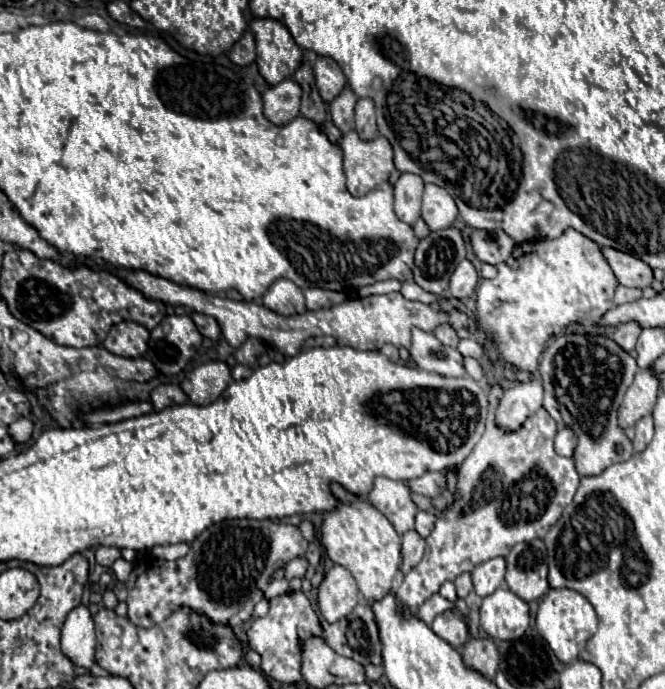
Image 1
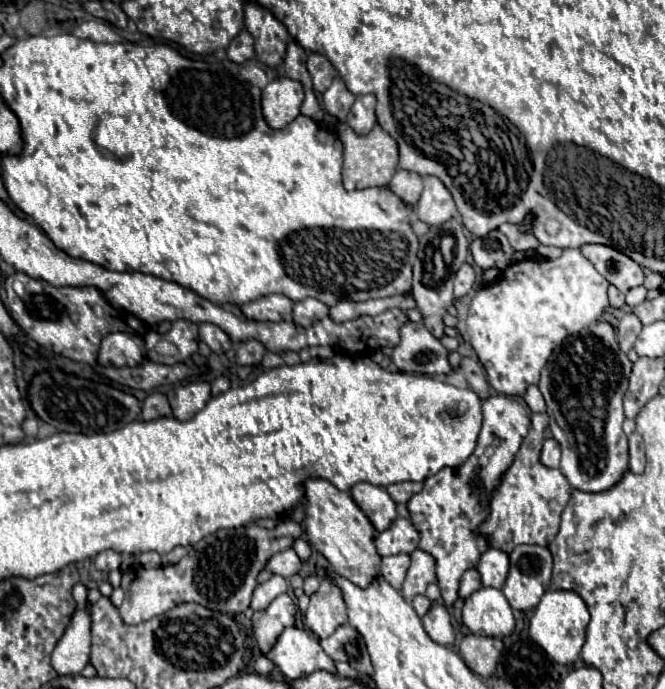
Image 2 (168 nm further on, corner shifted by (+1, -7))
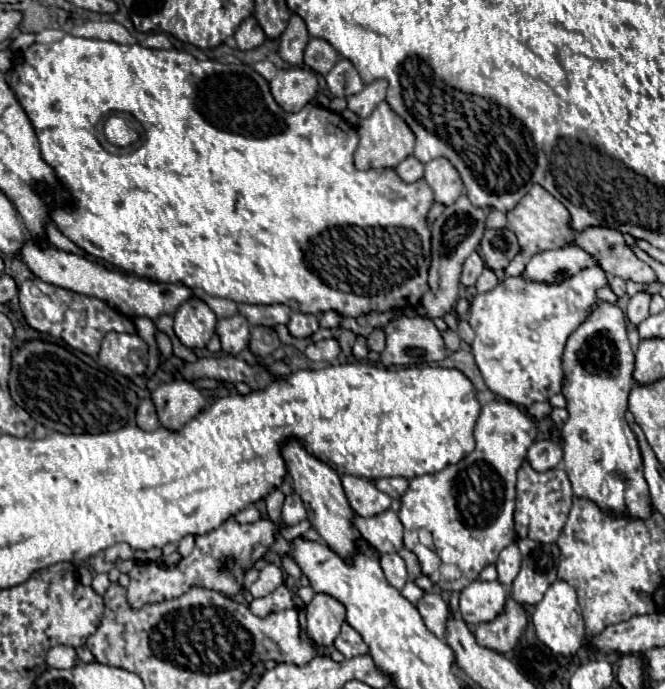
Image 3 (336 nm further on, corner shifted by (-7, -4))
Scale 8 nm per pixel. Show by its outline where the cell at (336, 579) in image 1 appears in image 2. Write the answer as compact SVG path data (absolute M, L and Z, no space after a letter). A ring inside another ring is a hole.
M323 579L319 589L311 595L303 623L319 639L329 637L339 625L347 623L347 607L343 595L329 579Z

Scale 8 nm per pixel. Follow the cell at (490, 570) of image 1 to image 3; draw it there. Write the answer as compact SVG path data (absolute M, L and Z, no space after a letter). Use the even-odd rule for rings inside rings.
M515 542L501 550L501 554L499 554L495 566L497 566L499 582L509 588L511 582L515 580L517 572L519 572L519 566L521 566L521 554L517 552L517 544L515 544Z

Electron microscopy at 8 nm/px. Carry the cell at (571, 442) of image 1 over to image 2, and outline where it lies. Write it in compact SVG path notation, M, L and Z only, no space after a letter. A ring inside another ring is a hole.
M545 439L539 461L545 467L559 467L559 459L561 459L561 449L557 447L557 441L555 439Z

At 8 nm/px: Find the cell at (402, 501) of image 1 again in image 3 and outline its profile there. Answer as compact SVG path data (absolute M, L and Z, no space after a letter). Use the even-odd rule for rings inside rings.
M345 474L341 476L341 482L351 508L359 516L377 516L391 508L391 496L381 492L371 480Z

